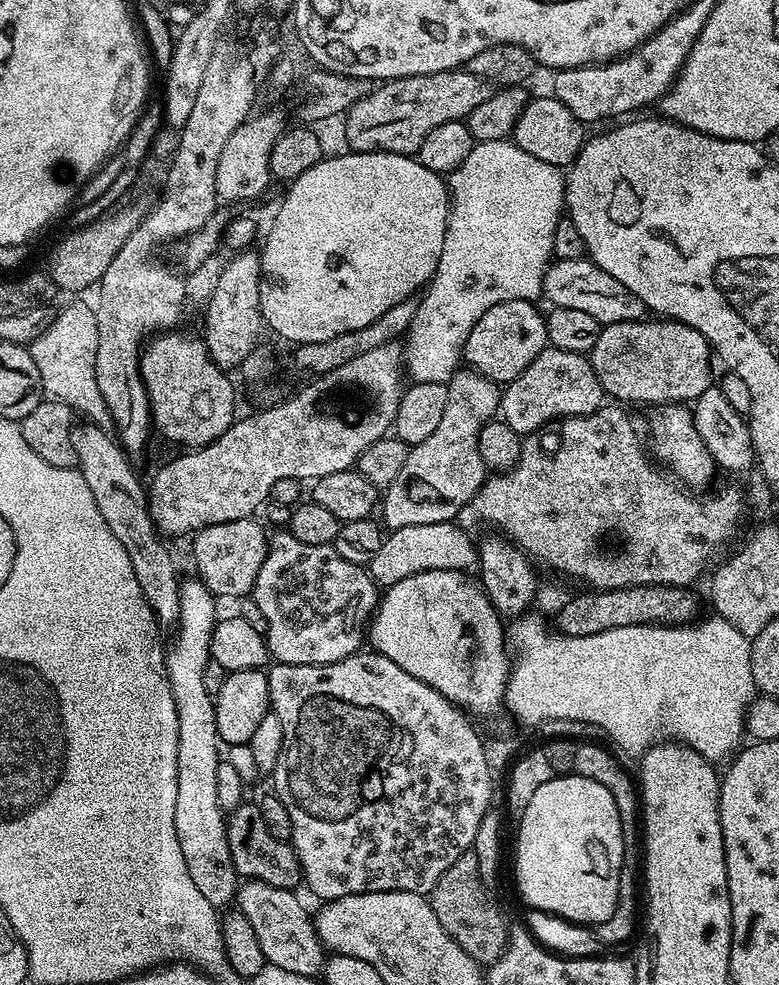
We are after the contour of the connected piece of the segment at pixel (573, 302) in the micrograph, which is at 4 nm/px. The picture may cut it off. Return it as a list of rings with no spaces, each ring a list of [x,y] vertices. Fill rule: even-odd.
[[[588,258],[553,261],[544,274],[542,294],[551,307],[585,311],[601,325],[613,324],[618,319],[641,319],[646,312],[644,303],[636,295]],[[619,297],[620,303],[616,301]]]

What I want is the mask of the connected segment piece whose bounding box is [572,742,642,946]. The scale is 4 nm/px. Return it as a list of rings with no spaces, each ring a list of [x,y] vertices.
[[[584,742],[579,745],[580,748],[573,758],[572,764],[575,775],[585,776],[594,782],[602,782],[610,794],[614,794],[618,814],[622,822],[624,831],[624,868],[620,872],[620,893],[614,914],[606,923],[599,925],[598,937],[601,945],[620,944],[623,940],[628,940],[632,936],[632,931],[637,931],[638,920],[636,924],[636,884],[638,888],[638,877],[642,872],[642,828],[638,823],[638,788],[630,777],[624,773],[624,768],[604,749],[605,745],[600,742]]]

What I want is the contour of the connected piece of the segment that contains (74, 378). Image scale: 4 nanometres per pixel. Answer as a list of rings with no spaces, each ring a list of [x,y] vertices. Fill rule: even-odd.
[[[84,302],[68,305],[49,326],[41,331],[29,345],[29,352],[38,367],[41,387],[53,398],[63,401],[69,408],[88,414],[88,419],[102,432],[113,433],[115,420],[98,389],[96,376],[98,348],[95,309]]]

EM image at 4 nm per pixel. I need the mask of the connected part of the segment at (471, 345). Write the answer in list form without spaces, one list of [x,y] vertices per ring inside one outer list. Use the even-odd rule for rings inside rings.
[[[524,300],[498,302],[498,306],[490,306],[490,310],[486,310],[486,314],[482,314],[478,322],[474,322],[466,338],[463,363],[471,371],[482,374],[487,380],[494,380],[501,386],[506,386],[511,380],[521,376],[526,366],[530,366],[530,362],[534,362],[534,358],[538,358],[538,354],[549,347],[548,331],[544,325],[546,318],[536,318],[532,312],[524,306]],[[516,310],[522,310],[522,318],[516,316]]]

